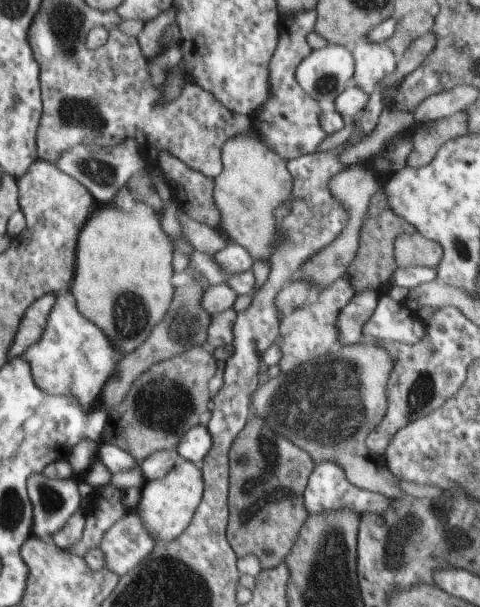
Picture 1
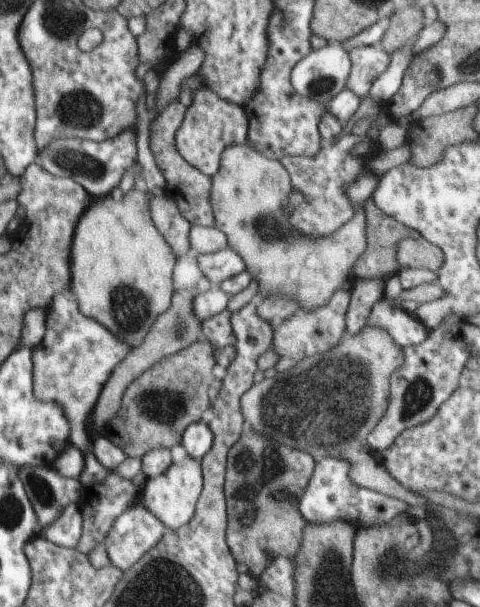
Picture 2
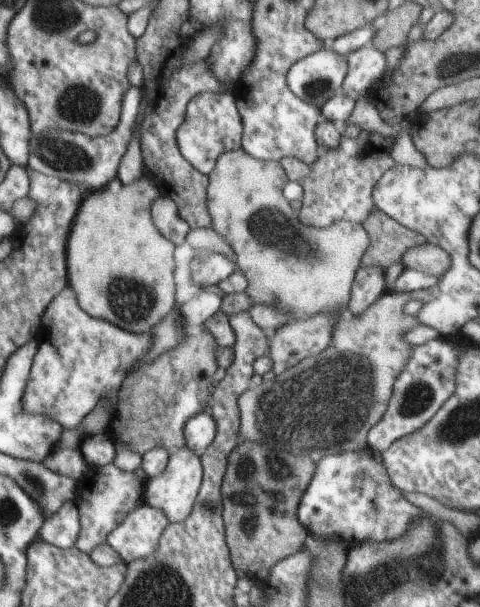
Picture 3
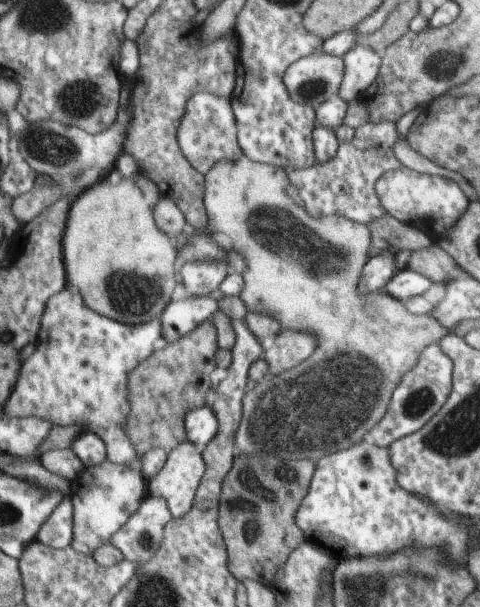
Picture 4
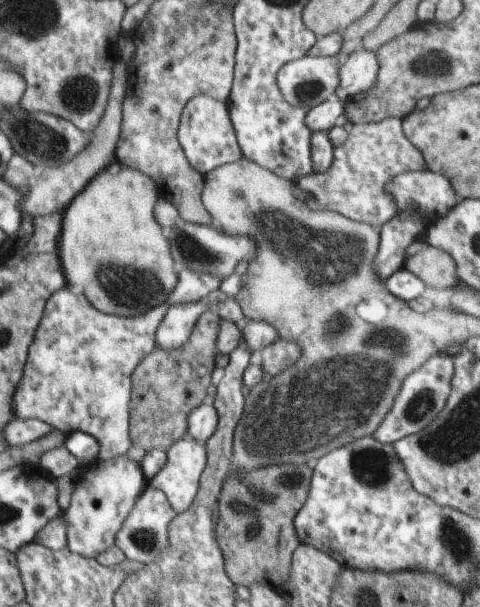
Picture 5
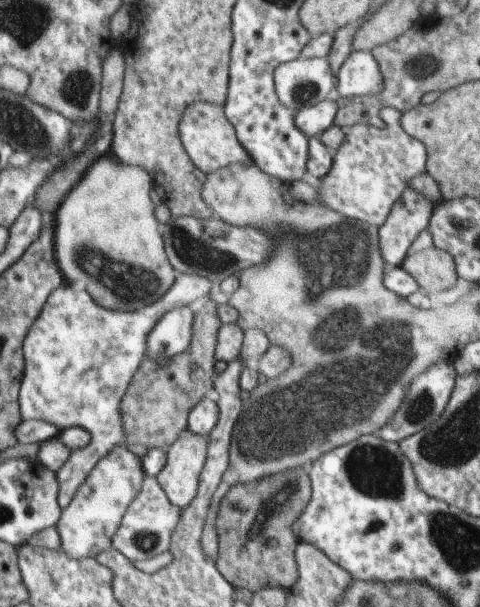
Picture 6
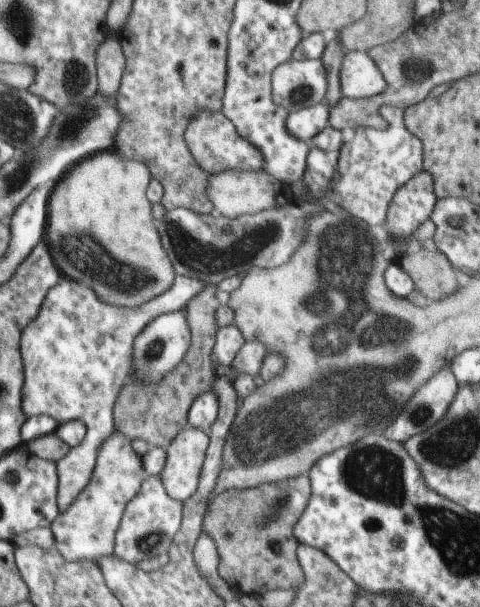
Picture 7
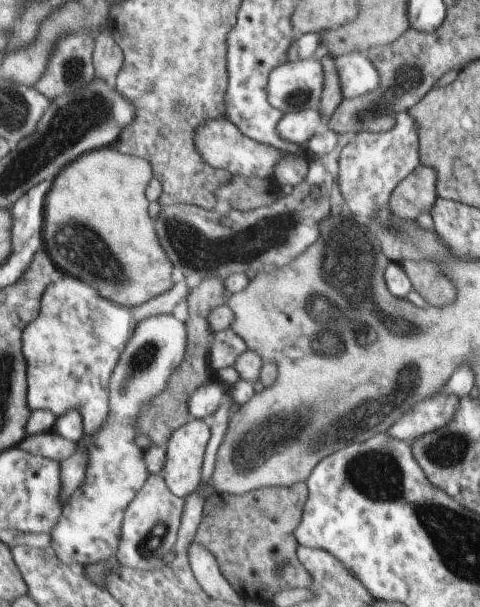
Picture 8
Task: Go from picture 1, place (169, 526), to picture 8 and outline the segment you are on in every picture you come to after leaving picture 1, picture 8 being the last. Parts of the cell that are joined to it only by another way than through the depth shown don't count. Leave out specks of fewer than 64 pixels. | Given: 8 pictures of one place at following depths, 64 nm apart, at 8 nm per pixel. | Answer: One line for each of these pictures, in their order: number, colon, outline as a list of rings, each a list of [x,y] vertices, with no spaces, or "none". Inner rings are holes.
2: [[[185,456],[181,462],[173,462],[167,474],[155,480],[147,480],[147,484],[141,488],[139,504],[151,510],[167,526],[167,530],[175,530],[175,528],[185,528],[187,524],[191,524],[191,520],[195,518],[195,506],[201,492],[203,492],[203,484],[201,484],[199,464],[195,462],[195,458]]]
3: [[[181,448],[179,454],[171,456],[169,468],[163,476],[159,478],[149,478],[147,486],[145,486],[145,498],[143,504],[159,508],[167,514],[167,518],[171,520],[171,524],[181,524],[187,522],[191,518],[191,514],[195,512],[195,498],[199,494],[201,488],[201,466],[197,454],[191,448]]]
4: [[[193,442],[181,444],[169,454],[165,470],[147,484],[149,498],[167,500],[175,520],[183,520],[195,508],[195,494],[203,476],[203,460]]]
5: [[[193,436],[179,440],[179,444],[167,452],[169,462],[163,472],[151,480],[151,486],[167,494],[177,514],[187,514],[195,504],[199,476],[205,468],[205,452]]]
6: [[[187,430],[167,454],[169,462],[159,474],[159,482],[167,490],[173,504],[185,510],[195,502],[199,472],[205,466],[205,440]]]
7: [[[189,426],[181,432],[181,436],[175,438],[171,448],[167,450],[169,460],[165,470],[161,472],[161,480],[173,500],[187,504],[195,496],[199,470],[205,462],[205,448],[207,436],[201,430]]]
8: [[[193,420],[191,424],[179,428],[179,432],[175,432],[175,436],[171,438],[171,442],[167,446],[167,466],[163,470],[163,480],[167,480],[167,488],[177,498],[187,500],[189,496],[195,494],[197,484],[199,484],[201,458],[203,458],[203,450],[205,450],[207,438],[209,438],[209,428],[201,420]]]

